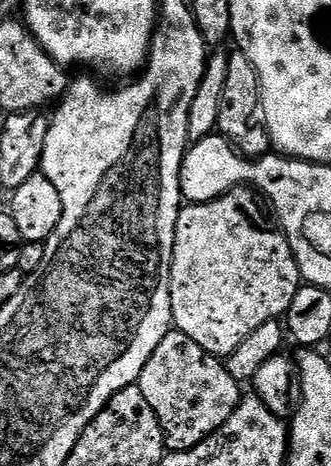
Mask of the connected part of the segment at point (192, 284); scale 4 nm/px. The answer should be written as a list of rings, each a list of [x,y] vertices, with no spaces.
[[[238,187],[224,193],[222,197],[217,197],[213,201],[208,201],[202,205],[186,204],[181,210],[177,226],[175,227],[175,247],[173,248],[173,262],[171,263],[171,279],[169,280],[169,290],[171,291],[171,311],[173,312],[173,325],[176,332],[187,335],[191,339],[195,339],[195,343],[199,343],[199,347],[203,347],[208,353],[212,353],[214,357],[227,359],[239,348],[240,345],[247,340],[255,331],[259,331],[259,327],[263,327],[263,323],[268,321],[276,321],[284,318],[289,312],[291,303],[295,299],[297,290],[301,288],[303,282],[301,280],[301,272],[297,266],[295,255],[291,251],[289,241],[280,228],[275,227],[271,220],[270,214],[261,210],[262,202],[259,200],[258,194],[249,187]]]

